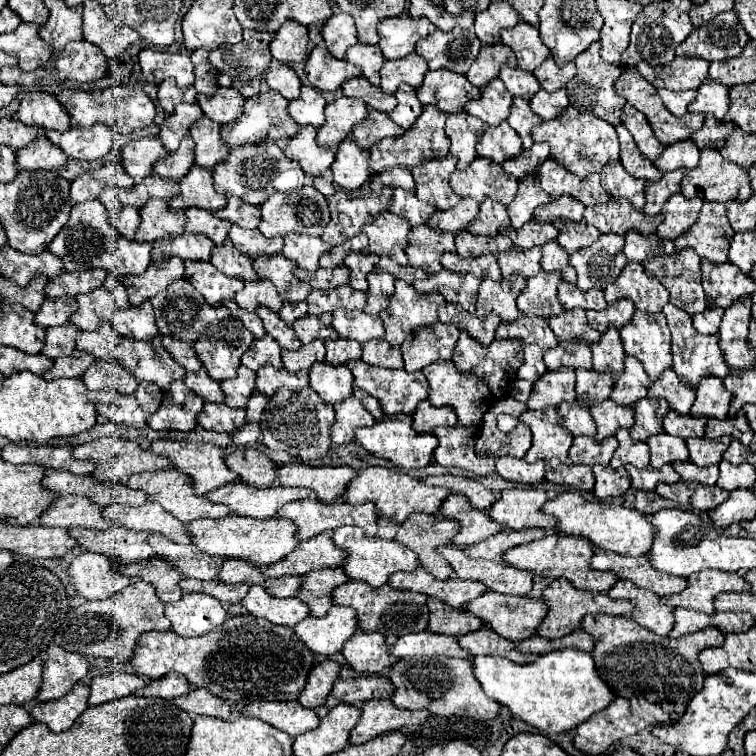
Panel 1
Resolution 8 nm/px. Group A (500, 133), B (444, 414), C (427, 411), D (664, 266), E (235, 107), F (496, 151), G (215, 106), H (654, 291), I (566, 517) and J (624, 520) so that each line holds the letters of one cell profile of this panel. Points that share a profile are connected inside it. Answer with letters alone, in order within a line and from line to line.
A F
B C
D
E G
H
I J

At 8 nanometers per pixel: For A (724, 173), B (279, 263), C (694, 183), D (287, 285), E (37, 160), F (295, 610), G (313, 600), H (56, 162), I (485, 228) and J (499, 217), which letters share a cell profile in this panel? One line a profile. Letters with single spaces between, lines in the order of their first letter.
A C
B D
E H
F
G
I J

